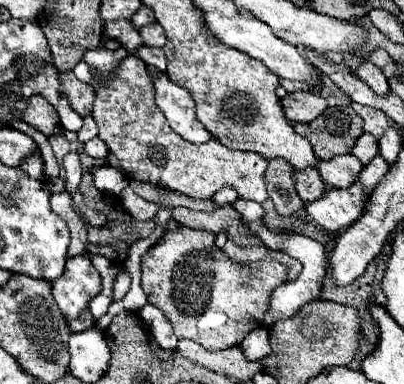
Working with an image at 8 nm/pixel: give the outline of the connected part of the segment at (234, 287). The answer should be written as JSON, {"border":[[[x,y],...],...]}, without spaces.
{"border":[[[178,227],[176,231],[168,231],[144,257],[142,257],[142,289],[144,293],[148,295],[148,301],[152,305],[156,305],[160,311],[164,311],[164,315],[172,321],[174,325],[174,331],[176,331],[176,337],[178,339],[192,339],[196,343],[200,343],[202,347],[206,347],[208,351],[220,351],[220,349],[226,349],[226,347],[234,347],[234,345],[240,345],[244,341],[244,337],[262,327],[262,321],[264,321],[264,313],[268,309],[268,303],[270,303],[270,291],[282,283],[288,281],[288,267],[274,261],[274,259],[268,259],[268,261],[258,261],[258,269],[252,269],[250,265],[238,265],[234,263],[230,257],[224,255],[222,249],[216,247],[216,235],[214,233],[208,233],[208,231],[196,231],[196,229],[190,229],[190,227]]]}

